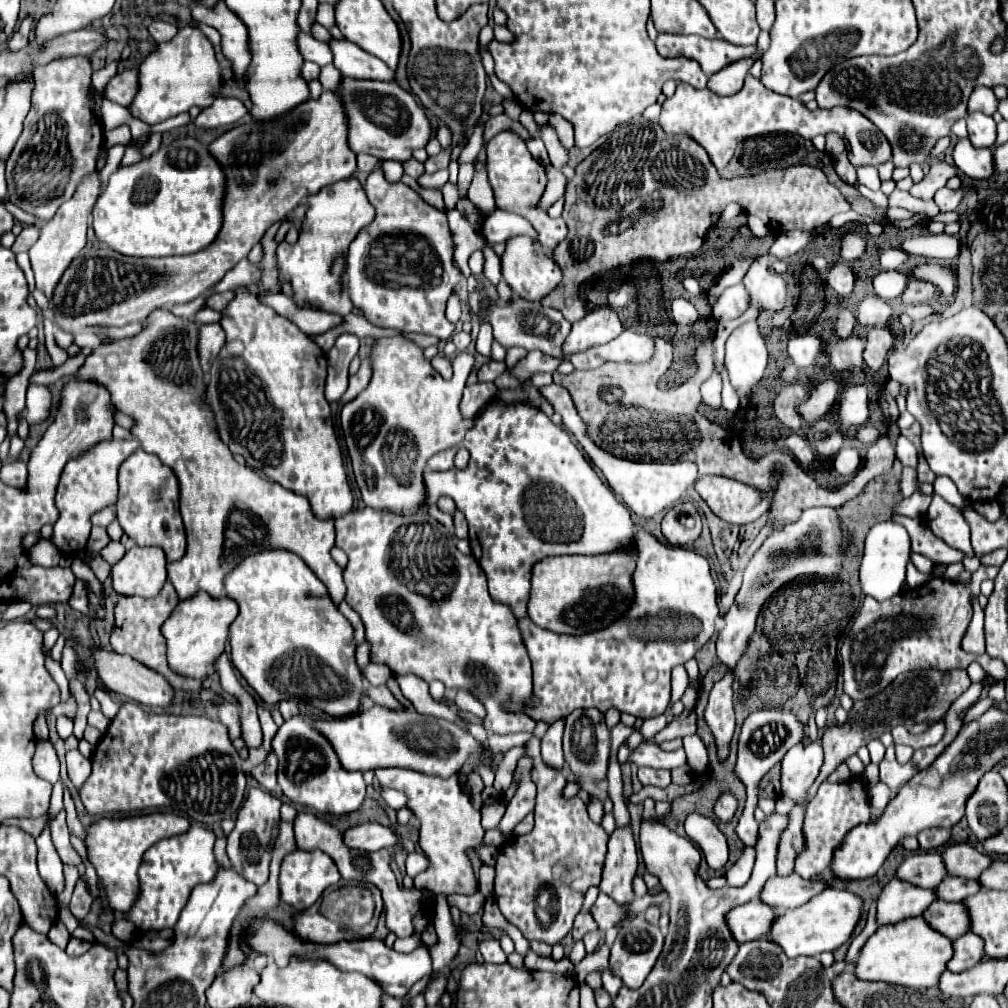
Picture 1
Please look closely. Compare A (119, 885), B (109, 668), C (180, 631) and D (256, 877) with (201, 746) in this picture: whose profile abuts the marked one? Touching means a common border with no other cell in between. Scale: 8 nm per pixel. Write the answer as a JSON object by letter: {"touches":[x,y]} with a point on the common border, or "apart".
{"A":{"touches":[163,810]},"B":{"touches":[138,703]},"C":"apart","D":{"touches":[241,804]}}

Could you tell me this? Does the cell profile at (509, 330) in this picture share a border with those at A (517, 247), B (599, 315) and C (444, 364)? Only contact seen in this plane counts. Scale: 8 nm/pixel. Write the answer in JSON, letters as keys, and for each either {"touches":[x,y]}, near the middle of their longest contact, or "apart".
{"A":{"touches":[525,297]},"B":{"touches":[563,342]},"C":"apart"}

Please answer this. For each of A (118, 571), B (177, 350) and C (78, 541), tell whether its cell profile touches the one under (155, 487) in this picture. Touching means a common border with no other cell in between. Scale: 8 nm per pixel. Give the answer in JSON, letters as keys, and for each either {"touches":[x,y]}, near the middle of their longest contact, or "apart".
{"A":{"touches":[157,547]},"B":{"touches":[178,499]},"C":{"touches":[118,471]}}

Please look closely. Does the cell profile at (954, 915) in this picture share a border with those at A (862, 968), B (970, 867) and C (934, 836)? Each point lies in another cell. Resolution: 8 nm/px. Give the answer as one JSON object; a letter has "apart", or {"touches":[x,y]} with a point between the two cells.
{"A":{"touches":[935,929]},"B":"apart","C":"apart"}

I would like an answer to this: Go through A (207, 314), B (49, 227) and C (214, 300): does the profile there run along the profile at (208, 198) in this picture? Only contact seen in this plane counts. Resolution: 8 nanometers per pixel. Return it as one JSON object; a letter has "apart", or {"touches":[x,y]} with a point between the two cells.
{"A":"apart","B":{"touches":[93,206]},"C":"apart"}

